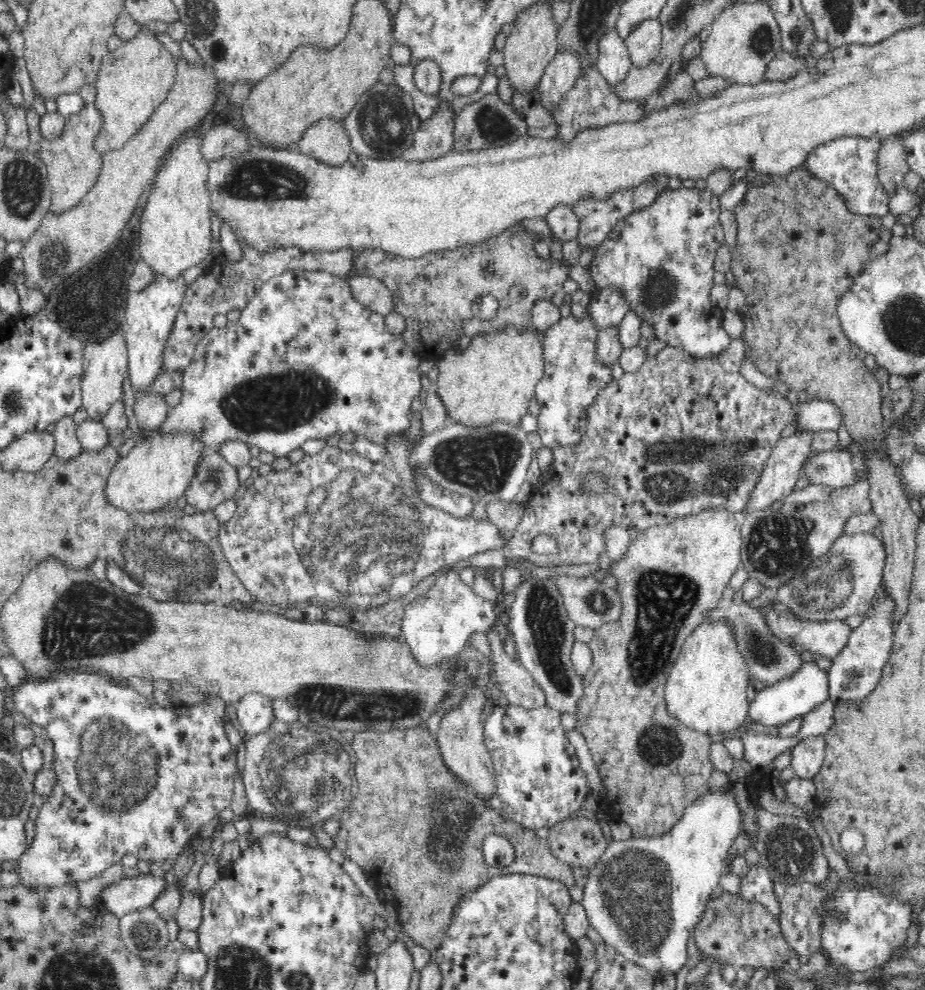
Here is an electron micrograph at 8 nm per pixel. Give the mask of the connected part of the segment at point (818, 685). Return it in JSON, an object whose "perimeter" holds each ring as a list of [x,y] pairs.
{"perimeter":[[[814,659],[812,662],[802,662],[799,667],[794,674],[758,691],[755,699],[749,703],[749,722],[775,727],[793,718],[803,717],[829,699],[829,674],[826,674],[826,670],[822,670]]]}

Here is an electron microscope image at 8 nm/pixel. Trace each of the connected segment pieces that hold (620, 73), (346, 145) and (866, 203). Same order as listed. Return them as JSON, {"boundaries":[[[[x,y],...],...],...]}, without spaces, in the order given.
{"boundaries":[[[[616,26],[608,27],[598,43],[597,69],[606,81],[616,86],[626,78],[631,66],[624,37],[620,36]]],[[[332,117],[316,119],[299,136],[296,148],[320,162],[341,165],[352,151],[343,121]]],[[[845,136],[817,146],[804,159],[801,168],[817,184],[827,182],[840,195],[850,214],[881,217],[888,214],[890,197],[877,177],[877,156],[882,146],[880,137]]]]}

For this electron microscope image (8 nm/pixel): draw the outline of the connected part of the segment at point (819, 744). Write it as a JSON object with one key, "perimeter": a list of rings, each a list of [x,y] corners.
{"perimeter":[[[823,739],[802,740],[790,750],[791,767],[798,777],[814,779],[823,765],[825,745]]]}

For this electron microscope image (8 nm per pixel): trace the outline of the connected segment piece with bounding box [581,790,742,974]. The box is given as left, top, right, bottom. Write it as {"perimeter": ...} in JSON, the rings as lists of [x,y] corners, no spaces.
{"perimeter":[[[708,790],[684,807],[680,822],[677,822],[676,826],[668,831],[668,834],[663,835],[662,839],[648,838],[640,840],[630,838],[610,841],[606,850],[604,850],[604,854],[602,854],[600,864],[596,864],[596,867],[590,871],[588,882],[583,888],[583,900],[581,902],[591,927],[598,932],[604,942],[618,948],[618,951],[632,962],[636,962],[638,965],[642,965],[657,974],[678,973],[684,967],[684,964],[689,961],[687,953],[689,935],[693,932],[694,926],[700,922],[700,918],[702,918],[702,914],[706,910],[706,904],[711,899],[712,892],[719,886],[721,876],[727,872],[726,858],[728,858],[728,854],[730,854],[730,850],[740,834],[742,834],[742,812],[740,812],[740,805],[738,805],[738,796],[730,792],[730,790],[724,790],[724,792]]]}

